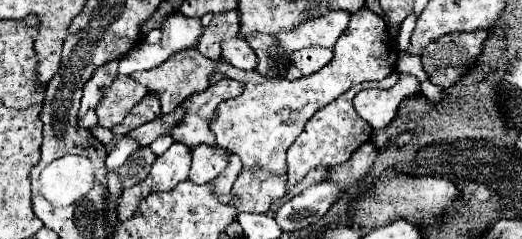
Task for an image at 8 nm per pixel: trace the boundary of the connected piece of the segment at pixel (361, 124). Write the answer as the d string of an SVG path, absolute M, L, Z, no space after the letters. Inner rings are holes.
M393 71L391 75L387 75L383 81L367 81L367 83L359 83L353 85L349 91L345 91L337 101L333 101L331 105L327 105L327 109L317 111L311 119L309 125L305 125L303 133L299 139L295 139L295 143L289 147L287 153L287 167L289 167L289 179L287 179L287 189L291 189L295 183L299 183L309 169L315 167L333 167L339 163L345 163L359 145L363 145L365 141L371 139L373 131L371 125L367 121L363 121L355 107L353 107L353 97L361 91L361 89L369 89L369 87L379 87L379 89L389 89L397 83L399 75Z

